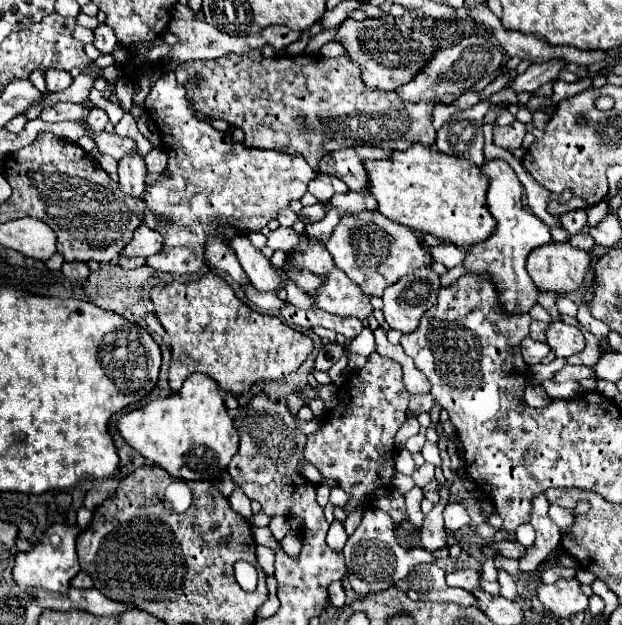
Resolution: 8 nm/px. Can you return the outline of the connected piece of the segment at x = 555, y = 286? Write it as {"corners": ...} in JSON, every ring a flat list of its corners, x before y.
{"corners":[[547,243,541,247,535,247,529,257,527,257,527,273,531,275,533,283,537,285,539,291,553,291,557,295,565,295,565,293,573,293,583,285,585,273,591,265,593,257,587,251,575,249,569,243]]}

